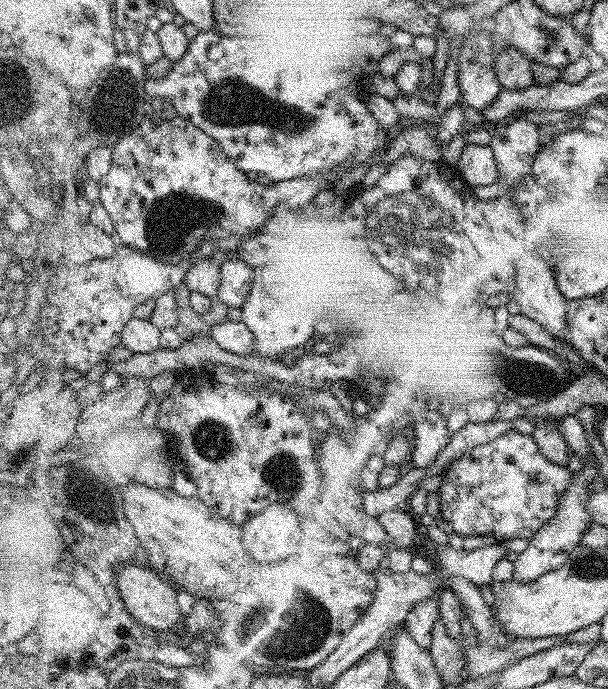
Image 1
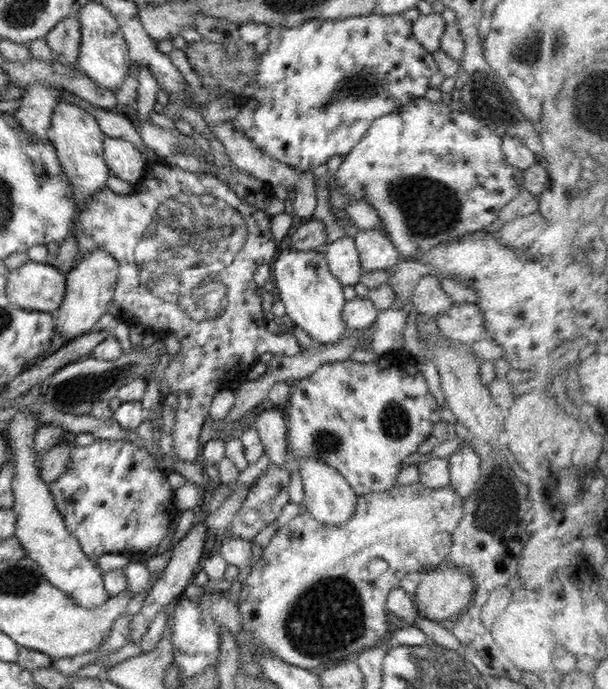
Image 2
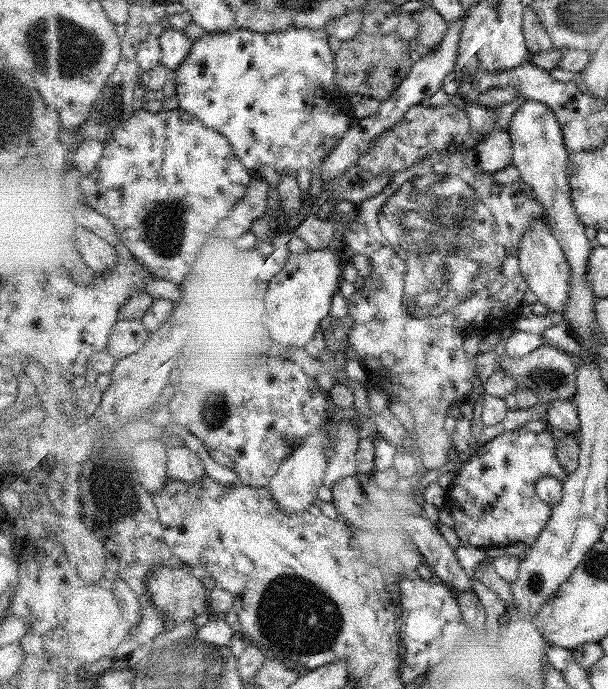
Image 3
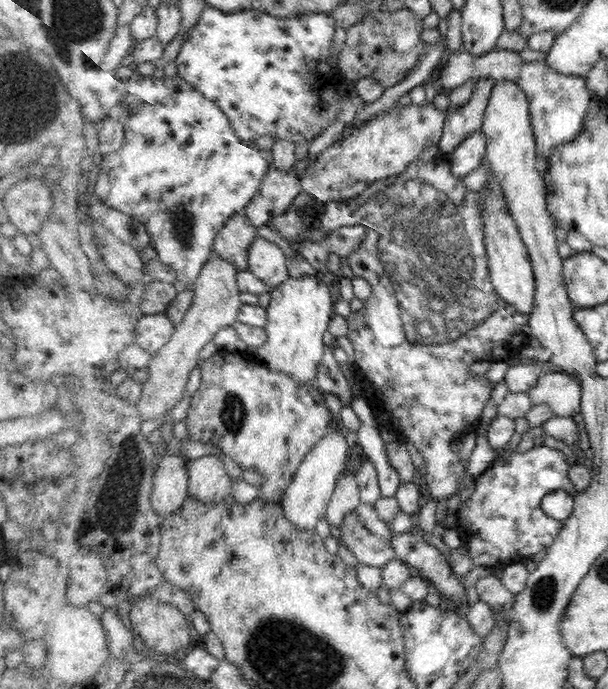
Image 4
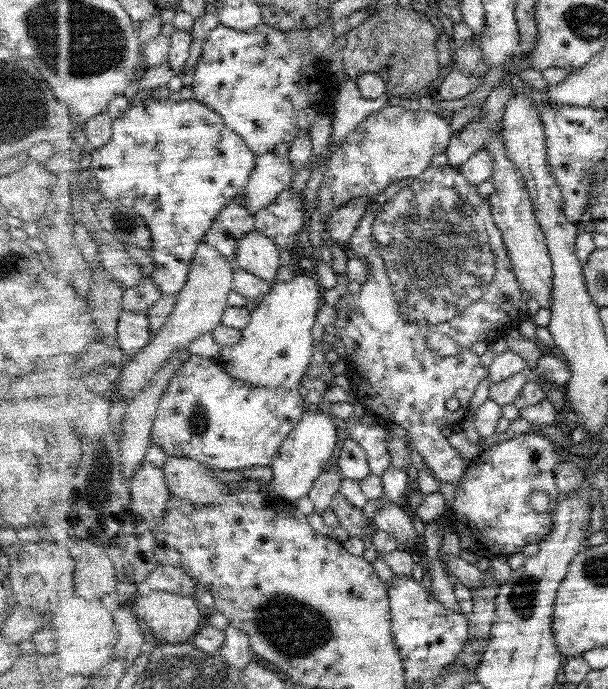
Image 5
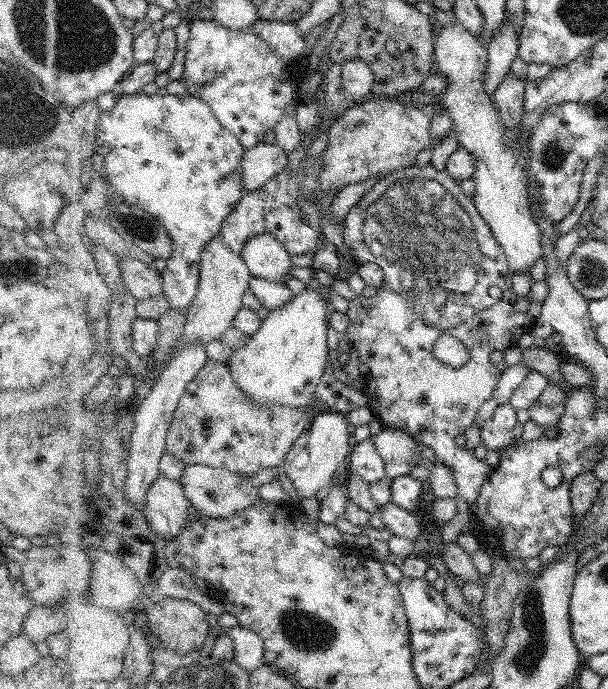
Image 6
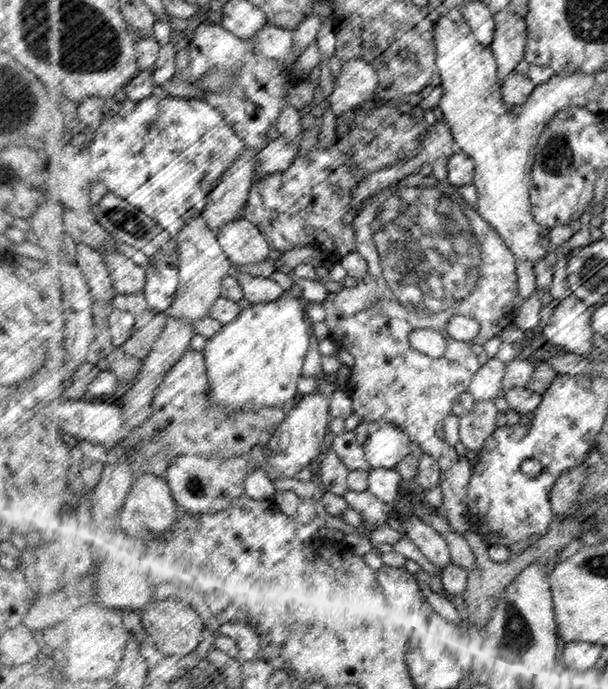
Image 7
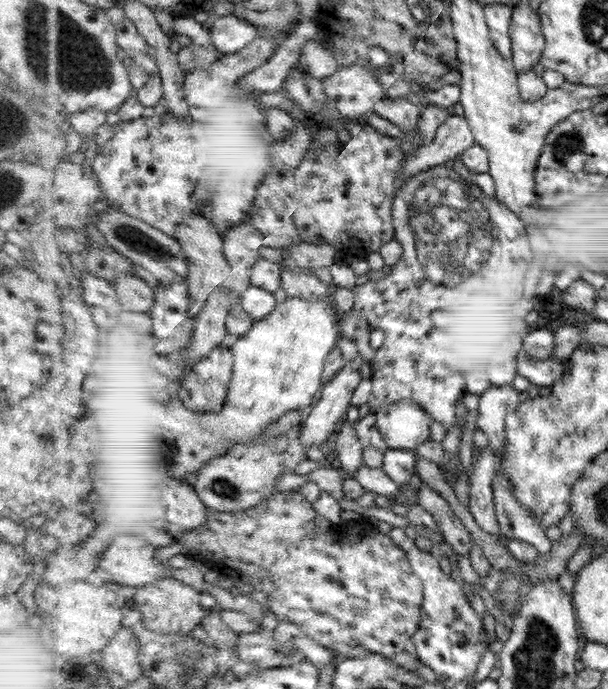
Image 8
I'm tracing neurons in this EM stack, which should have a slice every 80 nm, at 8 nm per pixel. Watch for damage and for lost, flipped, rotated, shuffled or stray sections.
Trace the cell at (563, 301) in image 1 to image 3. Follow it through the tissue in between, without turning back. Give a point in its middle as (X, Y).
(545, 265)

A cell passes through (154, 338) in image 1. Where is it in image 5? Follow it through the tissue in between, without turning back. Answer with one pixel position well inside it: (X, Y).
(134, 331)

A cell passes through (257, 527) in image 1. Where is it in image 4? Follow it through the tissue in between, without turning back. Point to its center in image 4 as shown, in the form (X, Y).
(310, 496)

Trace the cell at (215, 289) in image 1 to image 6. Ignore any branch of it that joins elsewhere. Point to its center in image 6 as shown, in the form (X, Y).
(249, 220)

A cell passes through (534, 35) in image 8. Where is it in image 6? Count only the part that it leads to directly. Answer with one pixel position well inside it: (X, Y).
(504, 49)

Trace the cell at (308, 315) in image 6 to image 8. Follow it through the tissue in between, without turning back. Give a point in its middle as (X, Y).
(281, 366)

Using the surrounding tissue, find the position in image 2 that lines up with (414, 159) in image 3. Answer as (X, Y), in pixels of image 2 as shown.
(209, 178)

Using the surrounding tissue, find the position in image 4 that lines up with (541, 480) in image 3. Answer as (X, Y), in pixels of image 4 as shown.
(549, 496)

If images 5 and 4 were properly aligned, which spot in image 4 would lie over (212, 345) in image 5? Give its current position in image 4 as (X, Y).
(234, 340)

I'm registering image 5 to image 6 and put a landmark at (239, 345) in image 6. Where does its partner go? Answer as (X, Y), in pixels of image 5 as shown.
(227, 339)

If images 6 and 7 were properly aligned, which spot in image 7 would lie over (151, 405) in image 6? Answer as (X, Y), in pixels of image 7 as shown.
(130, 396)

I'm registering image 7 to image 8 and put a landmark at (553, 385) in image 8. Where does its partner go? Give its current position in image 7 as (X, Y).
(534, 409)

